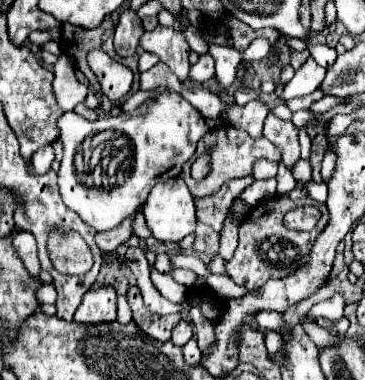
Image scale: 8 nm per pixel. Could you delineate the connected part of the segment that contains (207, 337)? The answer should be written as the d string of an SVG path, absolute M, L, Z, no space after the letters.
M198 307L190 309L190 321L194 323L196 341L198 341L200 349L202 349L202 353L208 353L208 347L214 341L214 325L206 317L202 317L202 311Z

